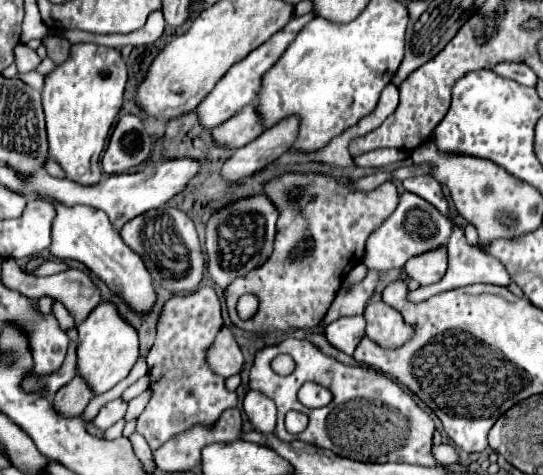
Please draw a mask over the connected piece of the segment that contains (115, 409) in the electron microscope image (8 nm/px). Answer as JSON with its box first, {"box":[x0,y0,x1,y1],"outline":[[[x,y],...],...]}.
{"box":[93,398,127,432],"outline":[[[123,398],[111,400],[111,402],[107,402],[107,404],[99,410],[99,414],[95,416],[93,424],[95,424],[101,432],[105,432],[105,430],[107,430],[109,426],[113,426],[119,418],[123,418],[125,412],[127,412],[127,402],[125,402]]]}

